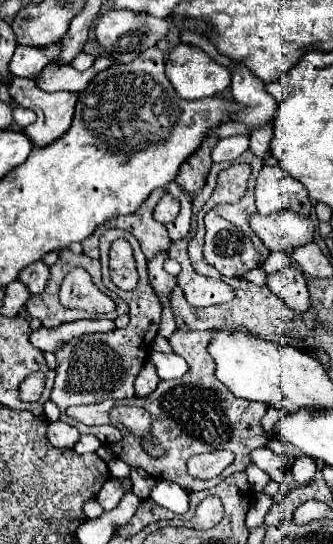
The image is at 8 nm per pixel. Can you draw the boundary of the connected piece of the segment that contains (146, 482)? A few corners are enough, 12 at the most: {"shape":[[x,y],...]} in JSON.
{"shape":[[132,469],[132,491],[140,499],[150,495],[156,479],[142,469]]}

